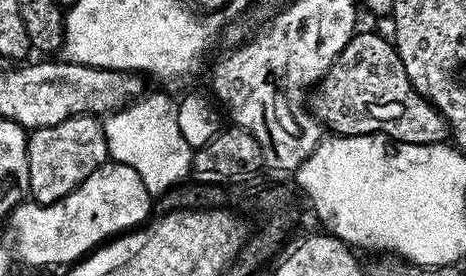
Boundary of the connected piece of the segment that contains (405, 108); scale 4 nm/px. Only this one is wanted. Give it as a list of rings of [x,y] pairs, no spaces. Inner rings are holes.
[[[358,31],[335,58],[331,70],[311,92],[311,111],[330,133],[338,136],[382,135],[398,144],[439,144],[450,135],[449,123],[411,86],[407,70],[392,39],[384,40],[373,32]]]

